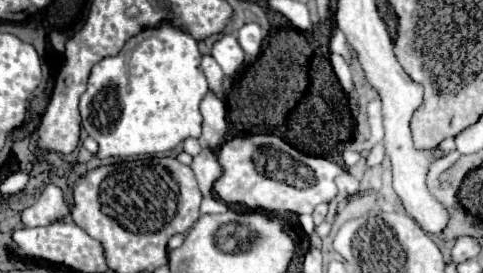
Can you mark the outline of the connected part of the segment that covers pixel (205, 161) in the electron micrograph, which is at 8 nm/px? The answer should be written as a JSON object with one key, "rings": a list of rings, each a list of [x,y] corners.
{"rings":[[[201,150],[201,154],[197,154],[197,156],[193,158],[191,170],[193,170],[195,176],[197,176],[201,194],[203,194],[203,196],[211,196],[213,182],[223,174],[223,172],[221,172],[221,166],[219,166],[219,162],[217,162],[215,152],[213,152],[213,150]]]}

